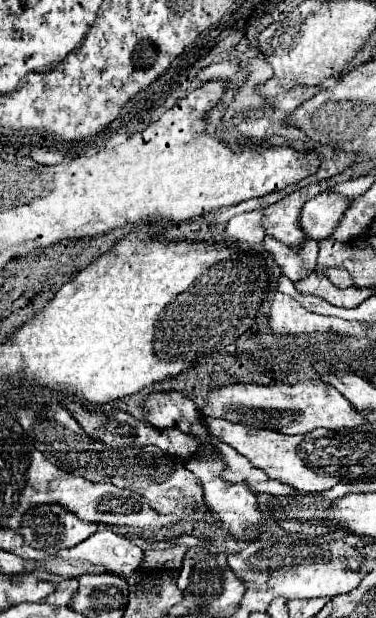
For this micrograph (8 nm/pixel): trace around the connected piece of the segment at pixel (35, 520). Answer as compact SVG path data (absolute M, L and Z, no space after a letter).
M46 504L34 506L22 516L20 534L28 546L56 554L62 548L72 548L96 532L96 522L86 522L70 514L64 506Z

